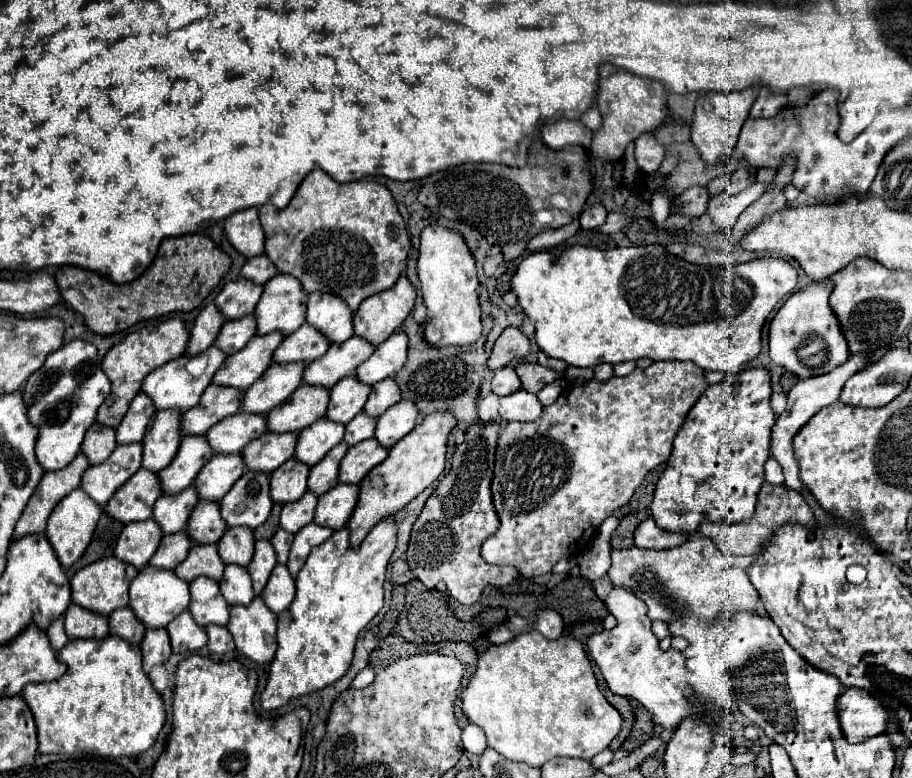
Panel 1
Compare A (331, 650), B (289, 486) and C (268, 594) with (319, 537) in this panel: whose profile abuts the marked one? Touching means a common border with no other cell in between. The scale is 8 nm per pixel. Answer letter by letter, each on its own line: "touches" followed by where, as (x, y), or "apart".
A: touches (311, 550)
B: apart
C: touches (289, 572)

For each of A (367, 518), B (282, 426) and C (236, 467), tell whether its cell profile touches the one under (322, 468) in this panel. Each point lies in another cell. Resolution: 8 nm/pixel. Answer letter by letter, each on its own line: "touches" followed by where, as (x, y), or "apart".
A: apart
B: apart
C: apart

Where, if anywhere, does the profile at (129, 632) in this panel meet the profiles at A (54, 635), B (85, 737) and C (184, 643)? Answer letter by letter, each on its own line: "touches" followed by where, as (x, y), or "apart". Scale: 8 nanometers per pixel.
A: apart
B: touches (124, 640)
C: apart

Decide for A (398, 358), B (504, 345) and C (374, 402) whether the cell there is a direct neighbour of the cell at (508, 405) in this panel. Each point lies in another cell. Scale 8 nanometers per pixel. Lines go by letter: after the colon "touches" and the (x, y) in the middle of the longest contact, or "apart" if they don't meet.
A: apart
B: apart
C: apart

